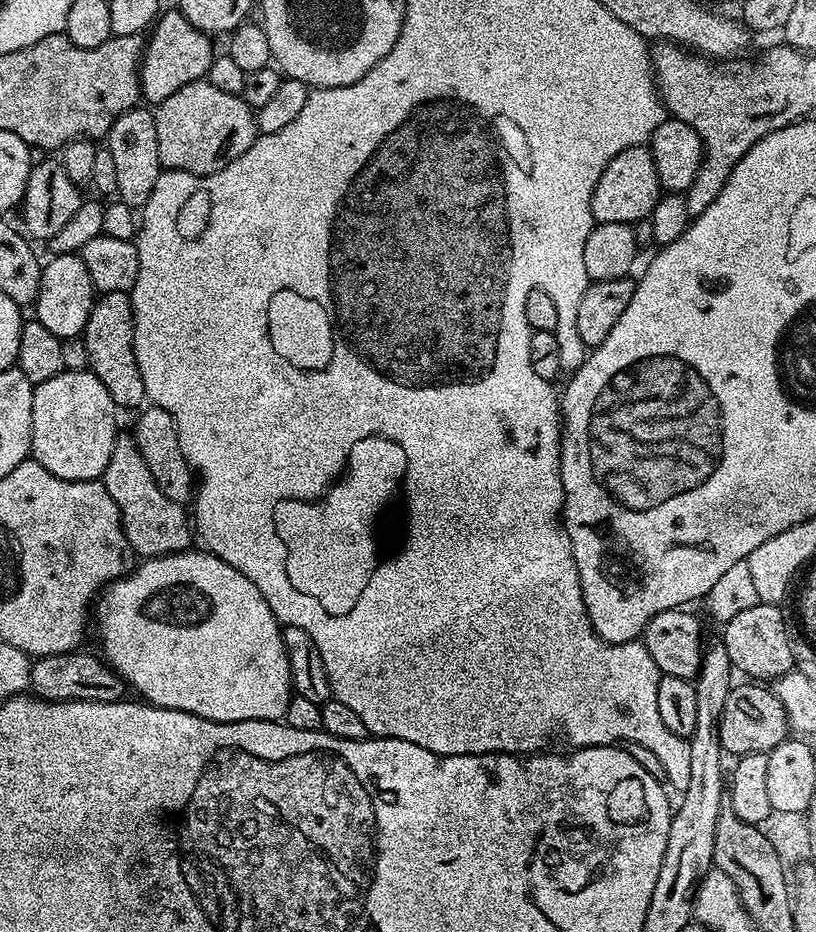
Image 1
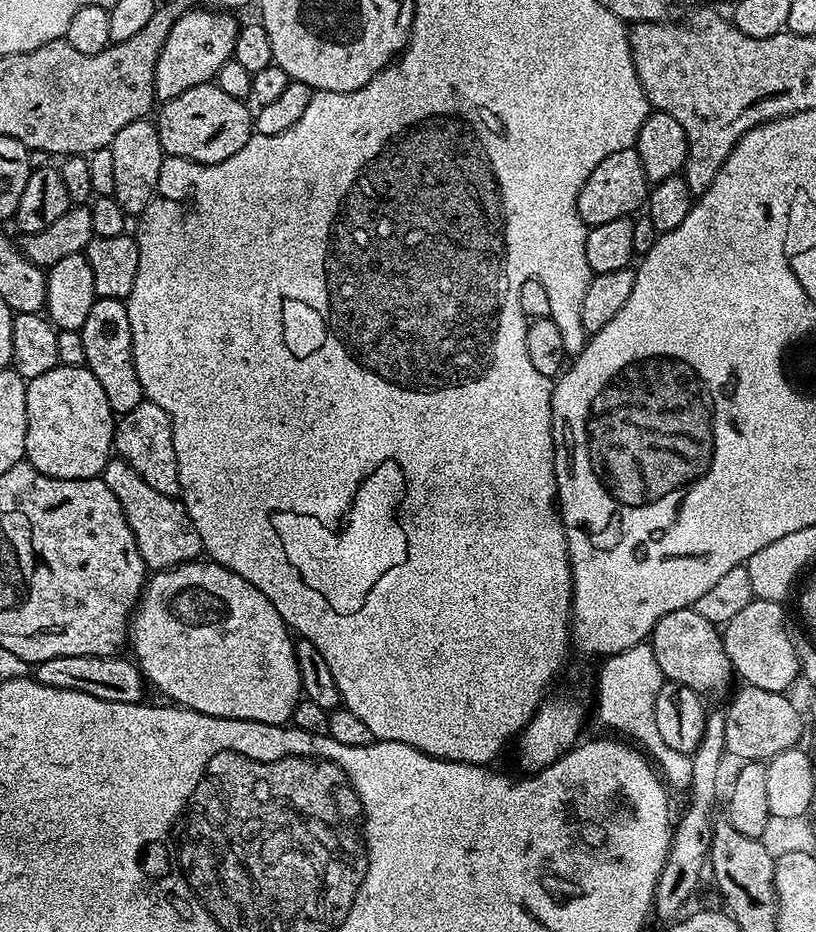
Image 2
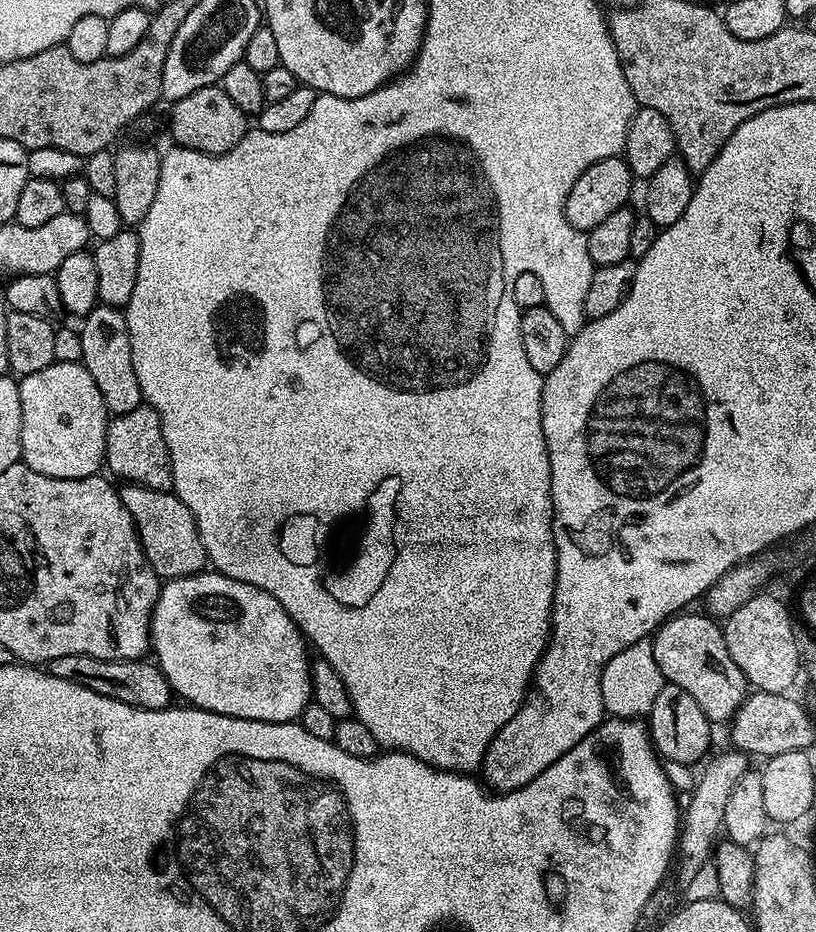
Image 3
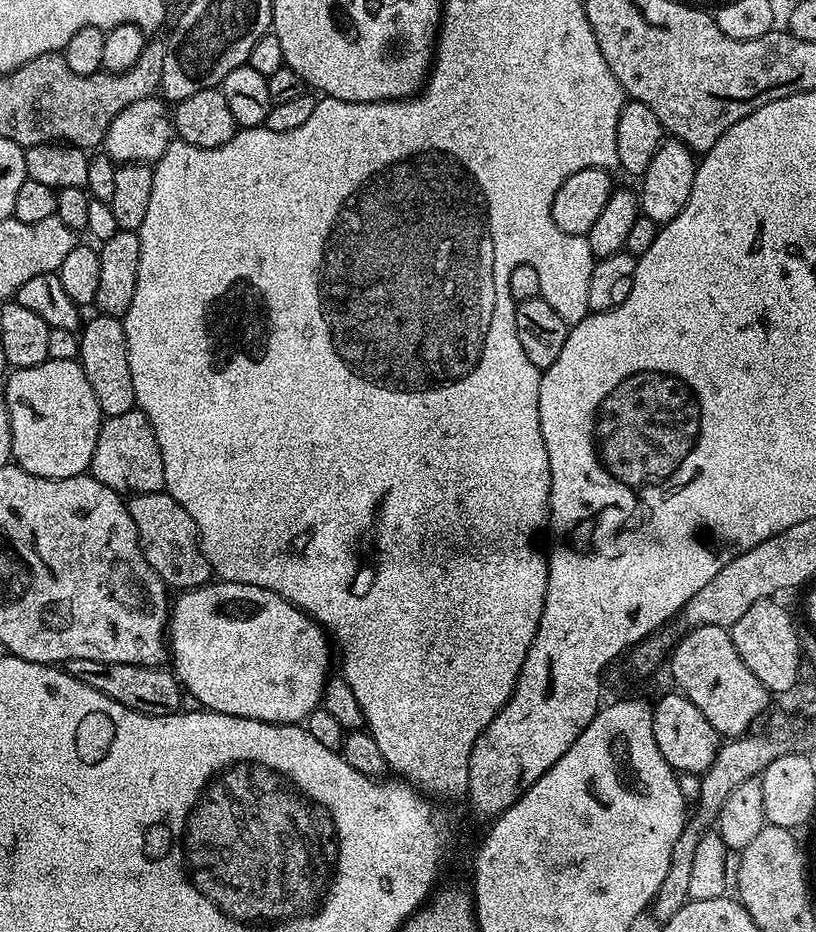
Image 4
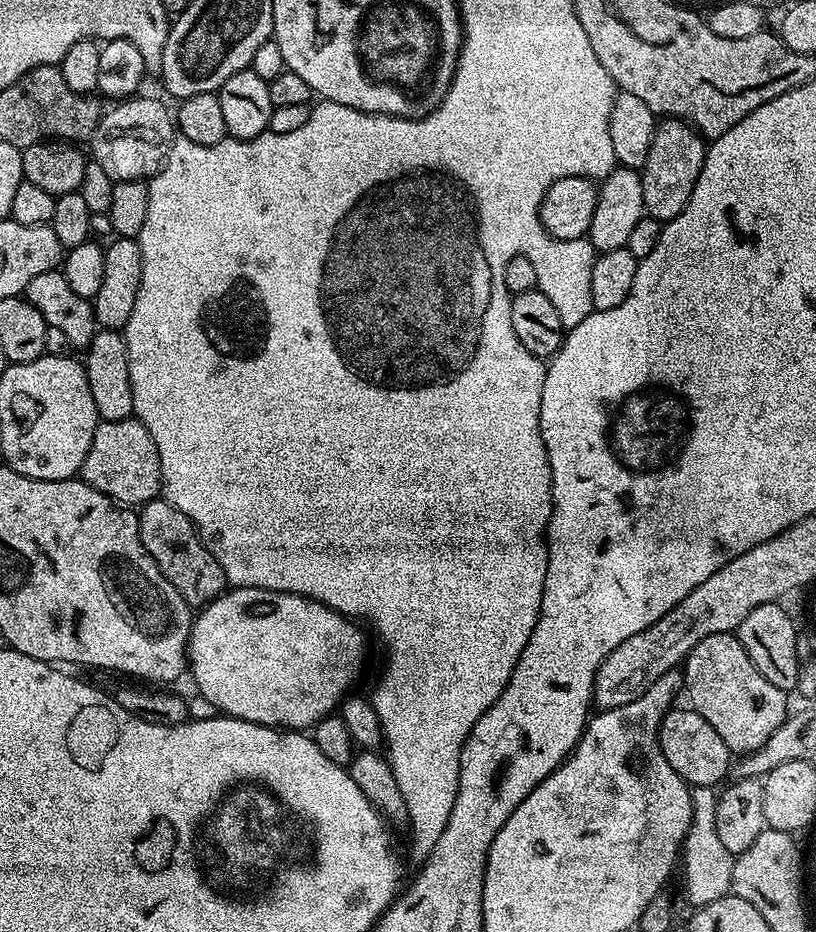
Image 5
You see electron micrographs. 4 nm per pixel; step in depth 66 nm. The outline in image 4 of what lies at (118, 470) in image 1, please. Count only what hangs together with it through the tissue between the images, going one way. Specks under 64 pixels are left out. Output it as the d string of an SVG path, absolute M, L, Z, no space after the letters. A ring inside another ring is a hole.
M166 491L162 492L137 492L127 501L130 518L134 518L136 533L140 539L140 549L154 566L156 573L161 576L172 590L187 590L201 588L203 584L213 579L214 573L206 554L200 549L200 538L196 524L174 502L174 498Z

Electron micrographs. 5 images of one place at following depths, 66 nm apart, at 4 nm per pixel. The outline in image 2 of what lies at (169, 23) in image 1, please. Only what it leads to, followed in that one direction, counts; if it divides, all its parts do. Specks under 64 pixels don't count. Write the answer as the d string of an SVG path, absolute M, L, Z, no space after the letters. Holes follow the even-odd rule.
M190 10L185 14L181 20L178 22L174 22L174 28L170 30L170 38L166 38L166 46L162 46L162 54L158 58L158 66L156 67L156 73L154 74L154 86L156 87L156 99L157 101L163 102L165 100L169 100L170 98L174 98L178 94L182 94L182 90L190 90L190 86L202 86L203 84L215 81L216 76L222 70L222 66L226 61L232 59L232 51L234 50L234 46L236 45L236 39L238 38L238 34L240 33L240 29L242 27L241 21L236 21L231 11L228 10L199 10L200 12L196 12L197 10Z

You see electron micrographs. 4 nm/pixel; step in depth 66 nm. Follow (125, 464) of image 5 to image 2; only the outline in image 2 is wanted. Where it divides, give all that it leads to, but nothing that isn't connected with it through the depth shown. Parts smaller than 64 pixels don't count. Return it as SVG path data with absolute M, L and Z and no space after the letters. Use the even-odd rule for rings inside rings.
M146 398L141 400L134 410L123 413L116 422L116 439L114 452L121 460L125 460L132 469L138 473L158 494L179 497L180 479L178 478L178 458L174 454L174 434L172 423L162 410L154 402Z

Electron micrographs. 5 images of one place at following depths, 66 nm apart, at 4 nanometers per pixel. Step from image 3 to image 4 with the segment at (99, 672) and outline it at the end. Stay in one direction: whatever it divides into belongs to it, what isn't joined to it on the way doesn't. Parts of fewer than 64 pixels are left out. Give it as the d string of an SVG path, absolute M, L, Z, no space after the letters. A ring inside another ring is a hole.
M74 658L67 661L66 670L70 678L78 678L78 682L83 682L85 686L98 690L98 694L106 694L106 698L138 714L169 716L181 711L182 685L167 667L147 668L122 662L94 662L94 658Z

